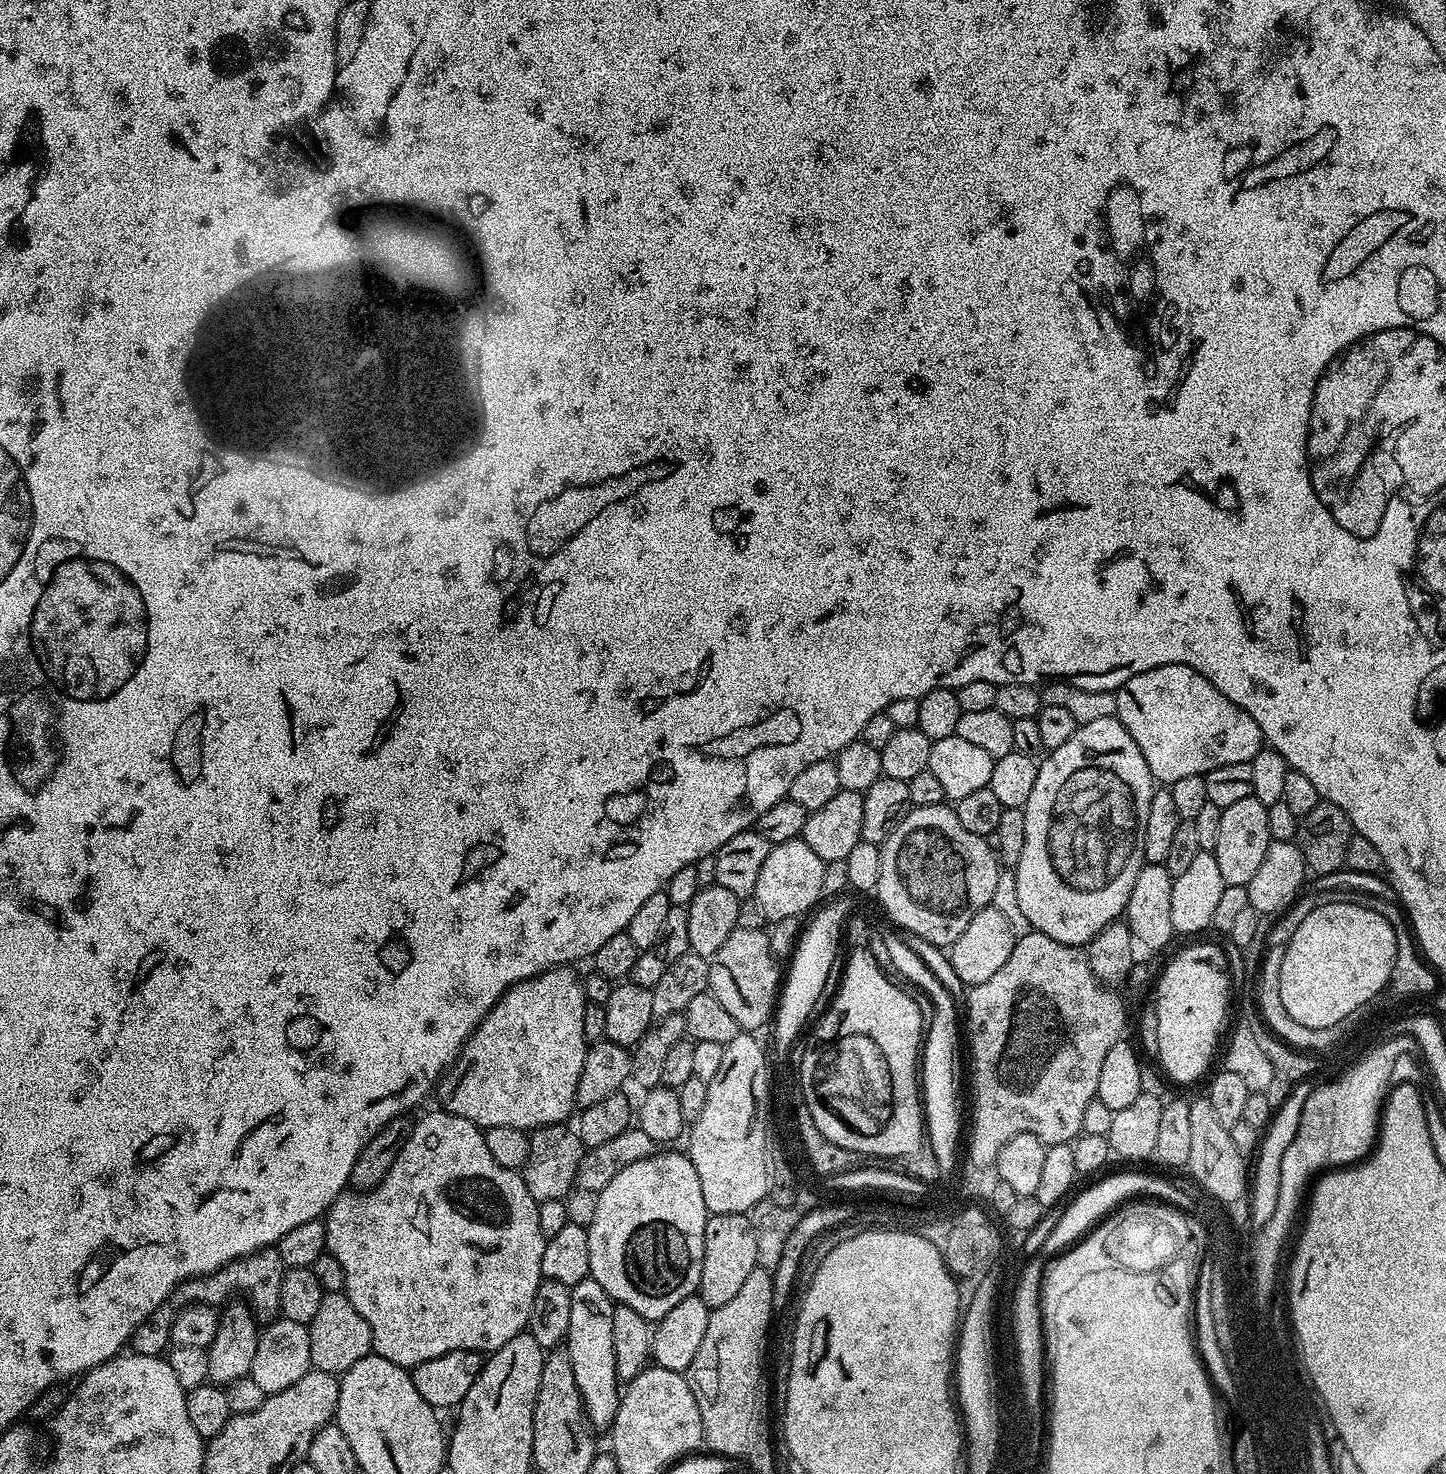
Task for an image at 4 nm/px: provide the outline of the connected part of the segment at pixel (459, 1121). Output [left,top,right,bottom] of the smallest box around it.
[323,1110,545,1369]

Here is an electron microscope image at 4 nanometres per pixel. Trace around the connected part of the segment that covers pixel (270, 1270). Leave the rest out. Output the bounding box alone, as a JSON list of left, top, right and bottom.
[130,1247,286,1356]

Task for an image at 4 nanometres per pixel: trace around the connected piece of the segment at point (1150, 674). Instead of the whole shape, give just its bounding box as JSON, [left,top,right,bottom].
[1116,664,1265,786]

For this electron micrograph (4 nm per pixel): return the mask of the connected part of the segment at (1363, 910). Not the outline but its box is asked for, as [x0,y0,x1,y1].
[1284,898,1390,1026]

